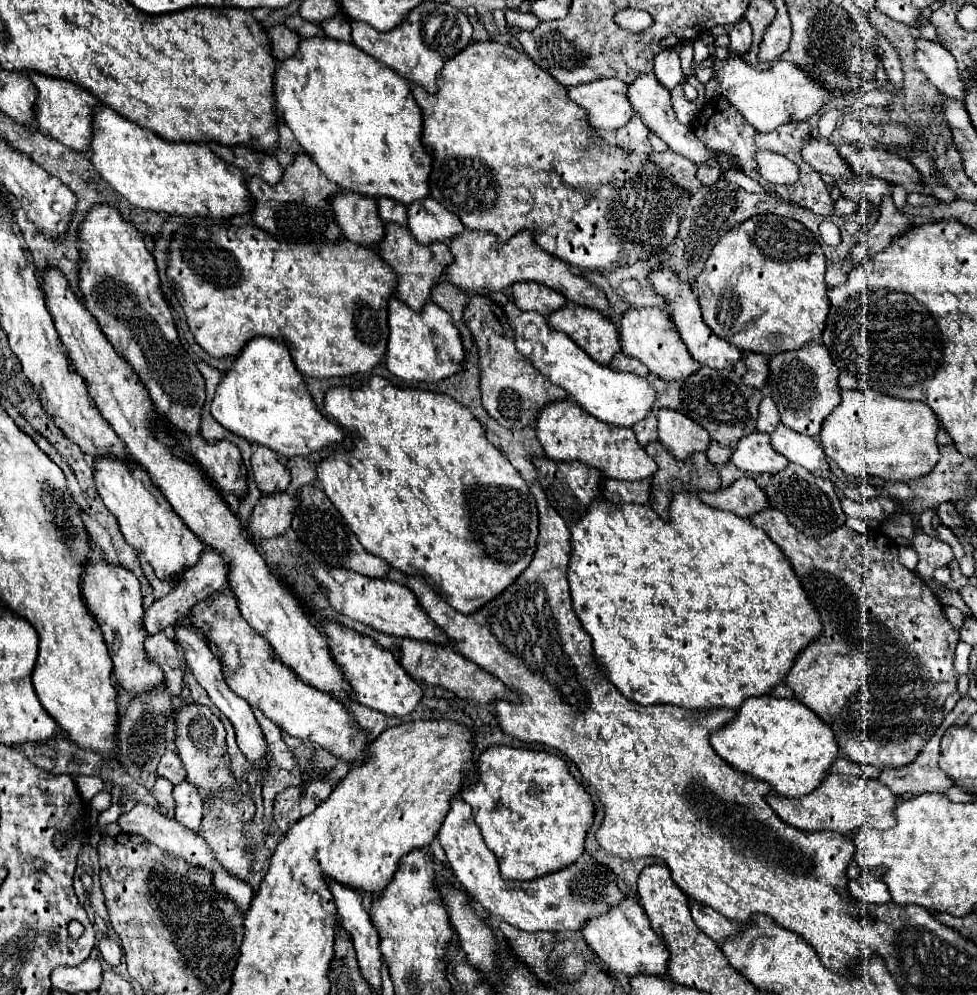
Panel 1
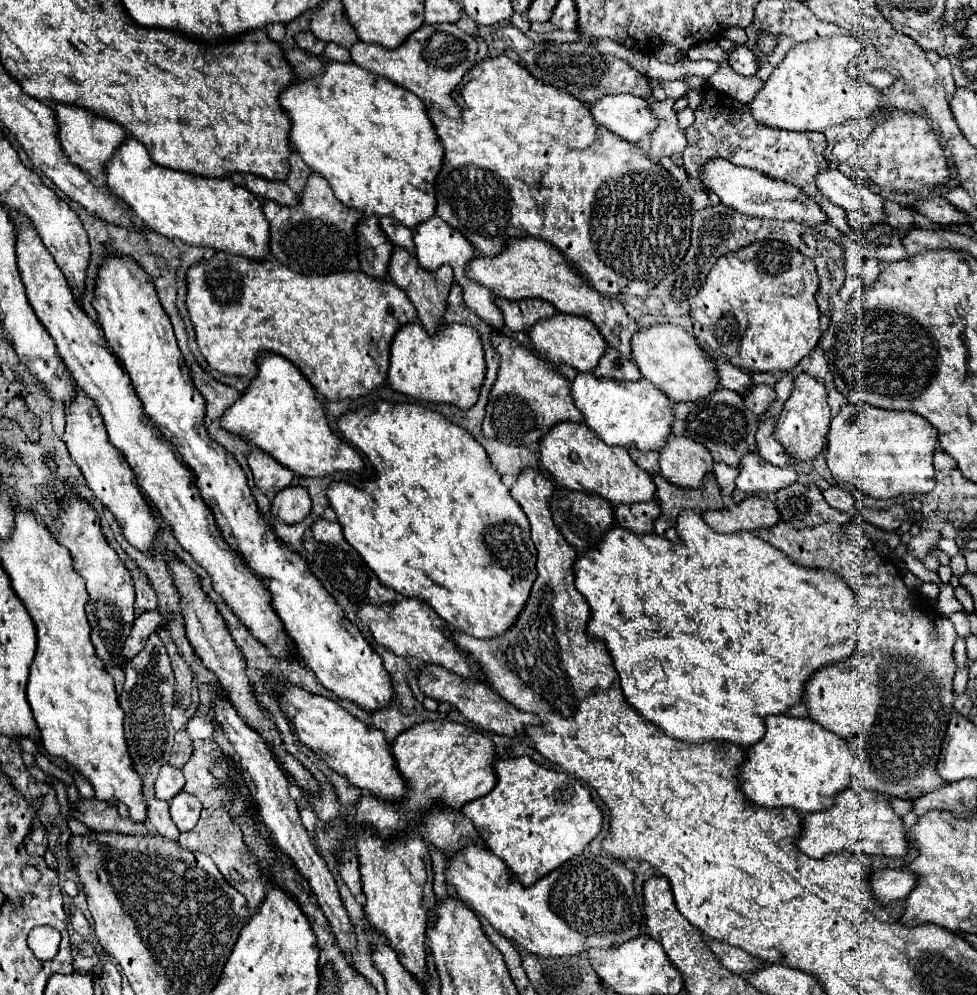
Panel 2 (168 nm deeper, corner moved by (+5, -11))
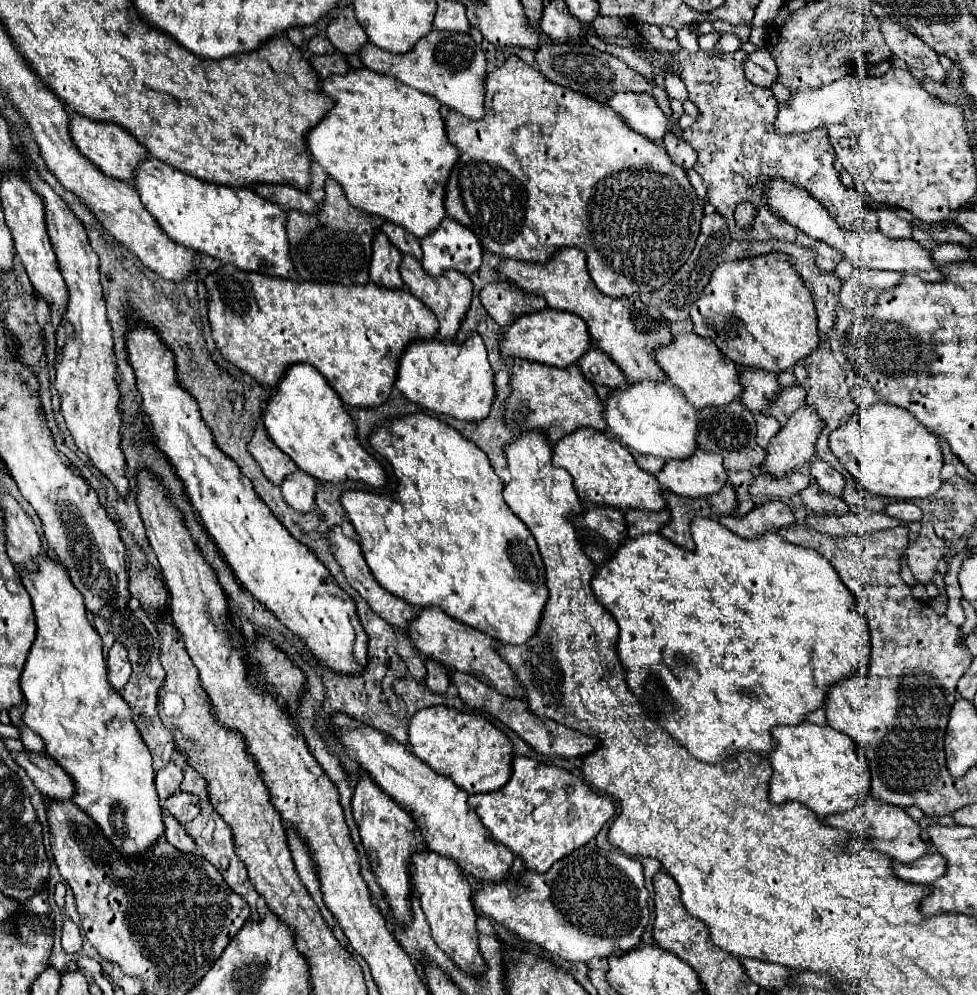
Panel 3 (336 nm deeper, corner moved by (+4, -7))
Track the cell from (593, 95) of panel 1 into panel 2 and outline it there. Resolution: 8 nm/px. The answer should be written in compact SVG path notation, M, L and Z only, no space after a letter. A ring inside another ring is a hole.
M609 94L589 104L589 112L595 124L611 130L627 142L641 142L657 126L655 116L651 114L643 98L631 94Z

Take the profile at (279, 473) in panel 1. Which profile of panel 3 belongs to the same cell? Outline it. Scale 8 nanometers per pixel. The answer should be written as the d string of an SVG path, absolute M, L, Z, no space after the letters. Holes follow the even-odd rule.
M260 422L250 444L248 444L250 454L254 456L254 460L260 464L264 476L274 482L274 484L282 484L282 480L292 474L296 470L296 464L270 440L264 424Z

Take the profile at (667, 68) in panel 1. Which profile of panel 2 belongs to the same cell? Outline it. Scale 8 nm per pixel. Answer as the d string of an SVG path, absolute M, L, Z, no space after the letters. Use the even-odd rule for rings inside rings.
M665 80L665 82L663 82L663 90L665 90L665 94L667 94L669 98L677 100L679 96L683 96L683 94L689 92L689 86L687 86L685 82L681 82L681 80Z

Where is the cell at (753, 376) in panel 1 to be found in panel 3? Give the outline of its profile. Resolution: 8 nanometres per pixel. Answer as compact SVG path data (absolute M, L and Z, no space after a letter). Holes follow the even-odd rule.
M792 386L792 388L782 388L780 396L776 400L776 404L772 404L772 408L768 408L766 414L774 416L782 426L788 422L788 418L800 410L804 406L806 400L806 390L802 386Z

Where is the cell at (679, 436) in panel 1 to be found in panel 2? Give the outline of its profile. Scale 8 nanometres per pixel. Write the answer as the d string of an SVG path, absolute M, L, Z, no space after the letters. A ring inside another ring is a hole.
M671 434L659 450L659 466L661 476L671 480L671 484L699 488L701 478L713 468L713 458L703 444Z

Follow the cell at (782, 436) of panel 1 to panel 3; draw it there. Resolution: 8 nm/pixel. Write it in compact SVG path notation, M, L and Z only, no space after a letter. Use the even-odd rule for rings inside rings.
M756 414L756 428L758 428L758 444L760 444L762 448L768 448L770 438L778 434L780 424L778 424L772 416Z

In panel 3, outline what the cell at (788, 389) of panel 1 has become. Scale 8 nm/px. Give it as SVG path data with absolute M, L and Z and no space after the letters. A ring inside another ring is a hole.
M804 406L790 416L788 424L770 440L768 456L760 464L760 472L782 478L788 472L808 464L816 452L816 438L822 432L824 422L818 414Z

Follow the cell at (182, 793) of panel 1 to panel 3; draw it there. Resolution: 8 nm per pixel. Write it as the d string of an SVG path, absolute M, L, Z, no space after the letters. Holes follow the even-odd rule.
M174 792L170 798L166 798L162 802L162 808L166 812L170 812L180 824L186 824L190 820L194 820L200 812L200 806L198 806L198 798L192 796L192 794L186 794L186 792Z

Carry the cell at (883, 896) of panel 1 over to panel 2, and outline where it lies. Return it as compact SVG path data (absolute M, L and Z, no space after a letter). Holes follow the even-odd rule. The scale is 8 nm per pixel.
M885 868L885 870L873 872L869 878L869 884L871 884L873 898L879 904L891 904L897 900L905 900L911 888L915 888L917 880L911 876L911 872L905 872L903 868L901 870Z

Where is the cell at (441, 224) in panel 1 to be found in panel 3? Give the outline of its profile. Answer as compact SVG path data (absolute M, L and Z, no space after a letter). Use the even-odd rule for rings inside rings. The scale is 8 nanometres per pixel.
M446 218L434 234L422 238L422 268L430 276L440 276L446 270L458 270L466 276L474 274L482 264L482 246L472 230L460 222Z

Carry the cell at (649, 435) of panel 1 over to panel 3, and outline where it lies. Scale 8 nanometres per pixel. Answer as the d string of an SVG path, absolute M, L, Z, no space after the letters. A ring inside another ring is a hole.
M632 452L632 456L634 456L636 464L638 464L642 470L646 470L648 474L656 474L656 472L664 466L664 460L656 458L656 456L646 456L646 454L638 454L638 452Z

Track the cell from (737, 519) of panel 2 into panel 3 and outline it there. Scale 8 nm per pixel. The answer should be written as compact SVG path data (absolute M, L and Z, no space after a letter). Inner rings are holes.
M770 500L756 506L750 516L722 516L720 524L742 538L756 538L766 532L778 532L780 528L796 524L796 516L788 504Z

